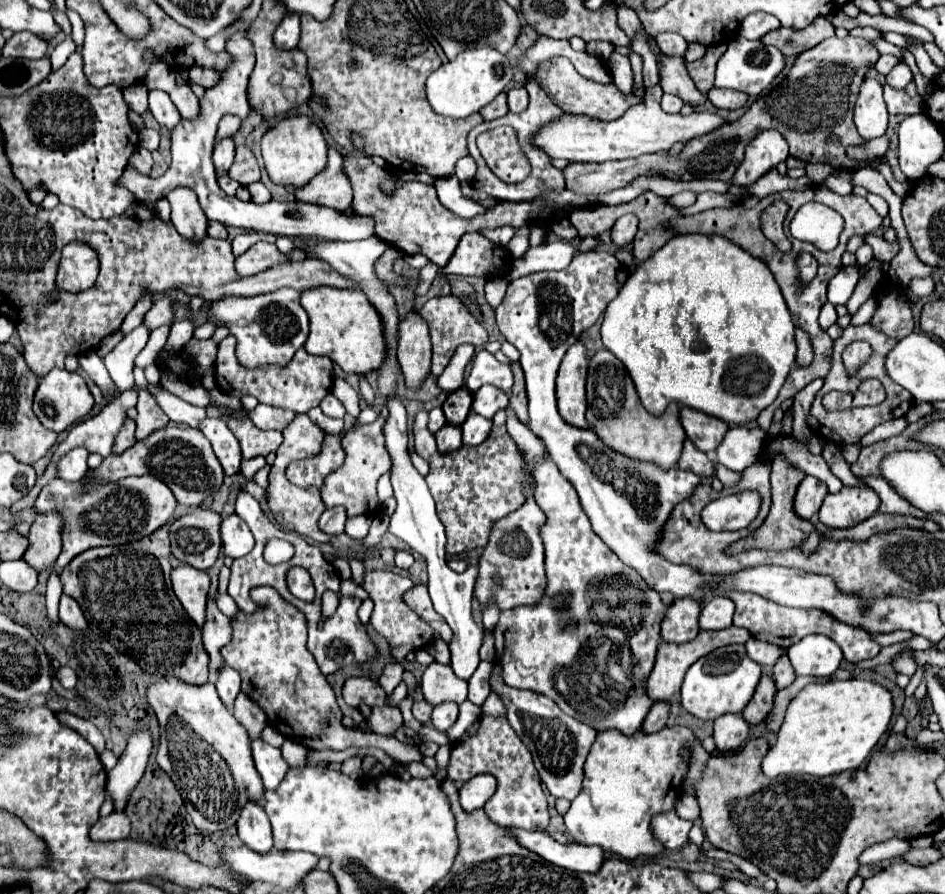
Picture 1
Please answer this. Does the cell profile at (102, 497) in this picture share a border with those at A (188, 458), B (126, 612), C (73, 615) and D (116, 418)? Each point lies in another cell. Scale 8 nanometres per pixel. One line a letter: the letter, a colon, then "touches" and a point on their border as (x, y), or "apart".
A: touches (153, 476)
B: touches (76, 556)
C: touches (58, 605)
D: touches (40, 489)

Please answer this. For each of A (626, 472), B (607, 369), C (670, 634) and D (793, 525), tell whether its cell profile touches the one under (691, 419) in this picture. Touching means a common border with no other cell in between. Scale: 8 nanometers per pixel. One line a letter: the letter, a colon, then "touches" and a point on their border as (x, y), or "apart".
A: apart
B: touches (681, 423)
C: apart
D: apart

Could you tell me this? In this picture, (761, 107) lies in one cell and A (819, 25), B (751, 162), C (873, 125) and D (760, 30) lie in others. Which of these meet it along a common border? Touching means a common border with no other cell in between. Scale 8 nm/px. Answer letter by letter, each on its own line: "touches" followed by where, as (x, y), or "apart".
A: touches (815, 45)
B: touches (755, 136)
C: touches (853, 111)
D: apart

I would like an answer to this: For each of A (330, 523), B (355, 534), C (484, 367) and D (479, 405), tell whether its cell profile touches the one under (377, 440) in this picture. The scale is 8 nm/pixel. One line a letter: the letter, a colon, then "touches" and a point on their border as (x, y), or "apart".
A: touches (340, 507)
B: touches (359, 515)
C: apart
D: apart

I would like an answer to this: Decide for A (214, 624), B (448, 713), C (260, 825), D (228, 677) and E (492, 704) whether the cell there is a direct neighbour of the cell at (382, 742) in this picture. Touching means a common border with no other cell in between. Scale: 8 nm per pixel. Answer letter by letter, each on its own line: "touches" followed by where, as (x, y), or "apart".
A: touches (227, 643)
B: apart
C: apart
D: touches (239, 675)
E: apart

